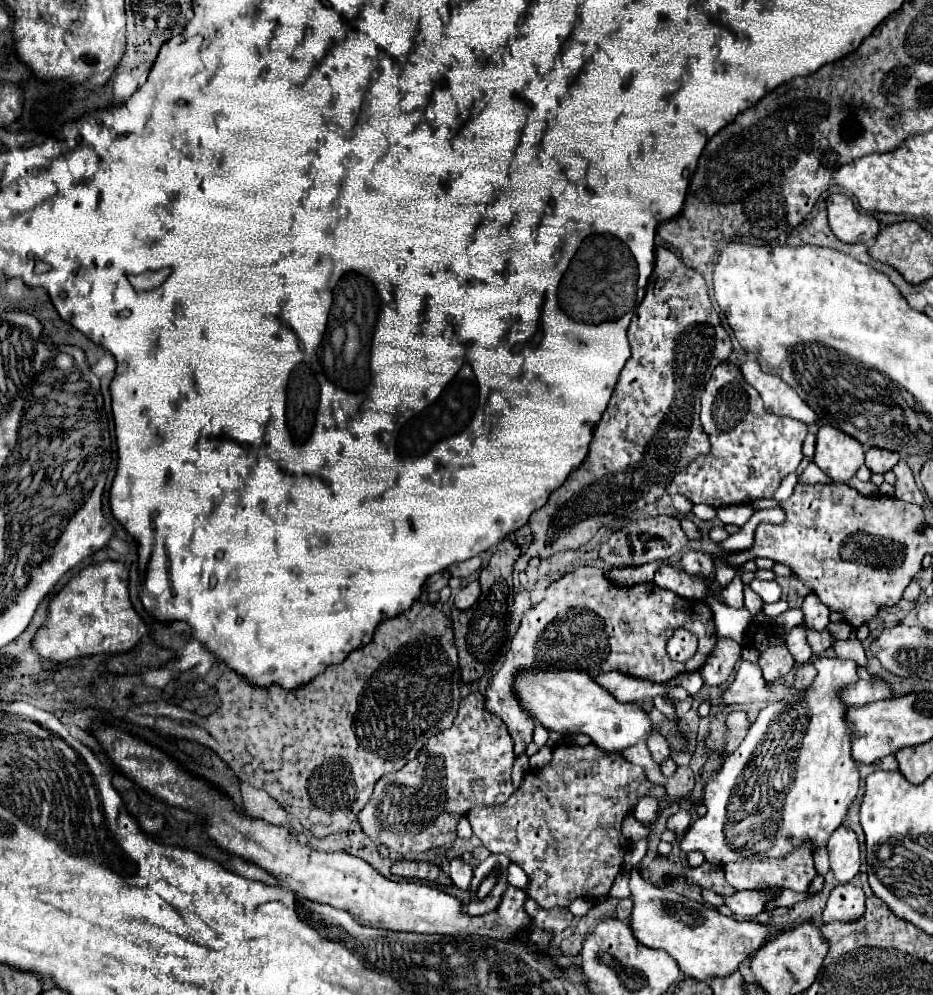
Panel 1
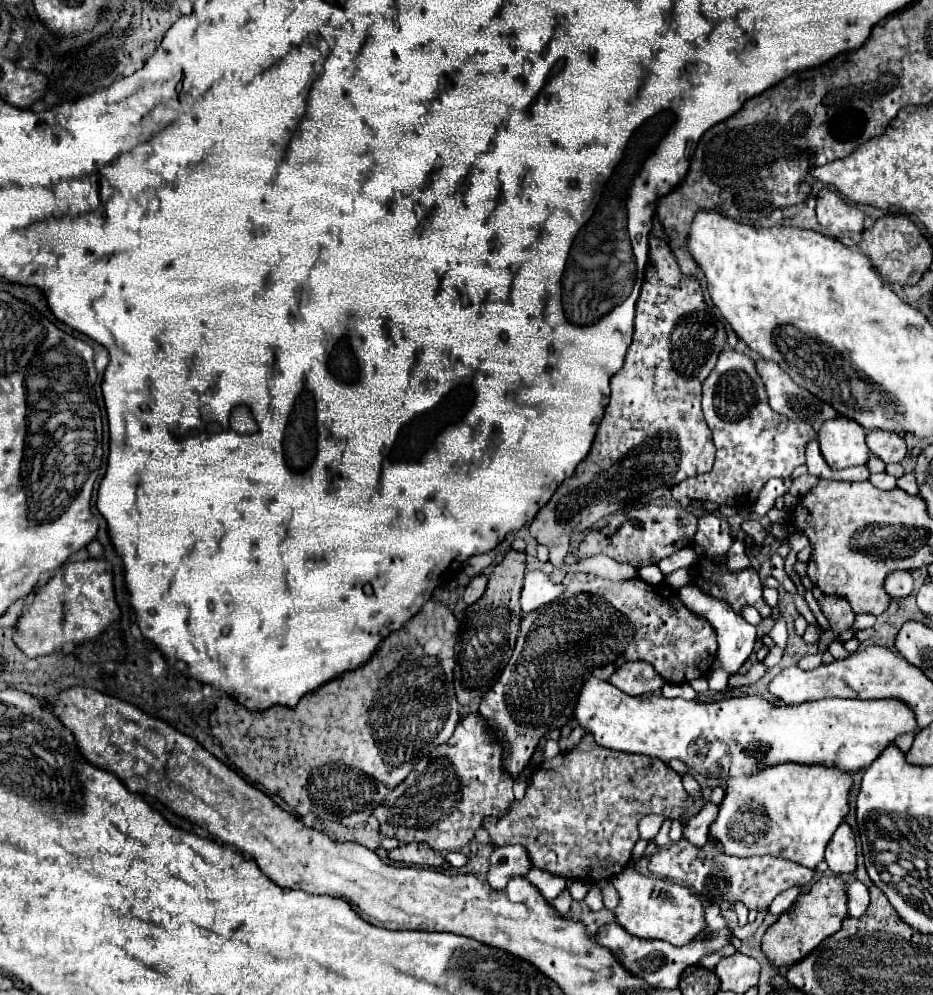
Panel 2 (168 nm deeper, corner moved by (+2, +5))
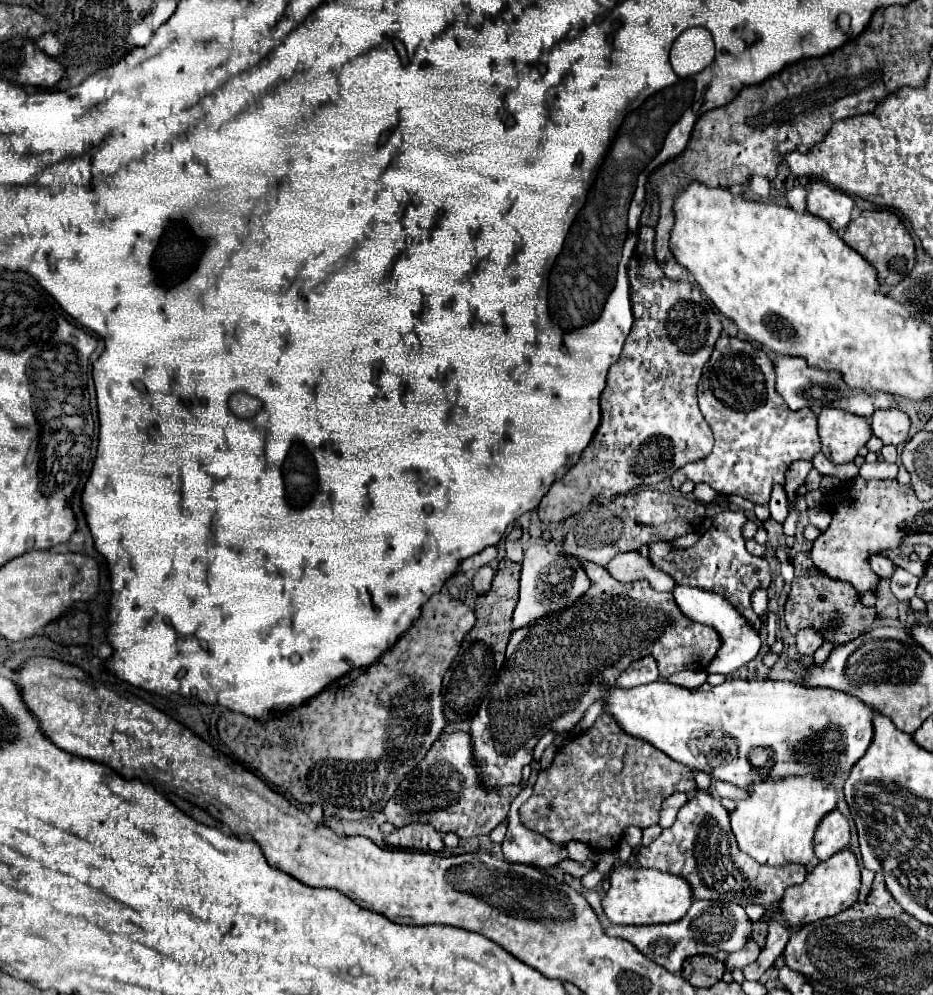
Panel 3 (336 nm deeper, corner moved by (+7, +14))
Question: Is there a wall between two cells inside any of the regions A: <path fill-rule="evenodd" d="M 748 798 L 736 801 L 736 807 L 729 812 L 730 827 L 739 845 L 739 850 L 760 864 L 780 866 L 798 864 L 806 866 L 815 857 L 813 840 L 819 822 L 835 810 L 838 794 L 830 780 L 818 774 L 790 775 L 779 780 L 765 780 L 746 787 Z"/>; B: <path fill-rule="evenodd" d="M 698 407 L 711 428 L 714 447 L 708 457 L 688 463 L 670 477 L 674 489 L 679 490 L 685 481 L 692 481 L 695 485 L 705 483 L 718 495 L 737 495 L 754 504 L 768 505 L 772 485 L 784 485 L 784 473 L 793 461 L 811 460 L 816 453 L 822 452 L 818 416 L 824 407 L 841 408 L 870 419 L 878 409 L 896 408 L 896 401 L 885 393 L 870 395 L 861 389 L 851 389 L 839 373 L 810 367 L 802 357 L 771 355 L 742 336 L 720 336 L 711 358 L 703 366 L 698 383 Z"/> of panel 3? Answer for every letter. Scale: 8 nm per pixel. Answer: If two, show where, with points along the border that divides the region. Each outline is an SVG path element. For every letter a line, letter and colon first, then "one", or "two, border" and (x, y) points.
A: one
B: two, border (773, 355), (771, 364), (776, 392), (792, 410), (808, 407), (817, 416)

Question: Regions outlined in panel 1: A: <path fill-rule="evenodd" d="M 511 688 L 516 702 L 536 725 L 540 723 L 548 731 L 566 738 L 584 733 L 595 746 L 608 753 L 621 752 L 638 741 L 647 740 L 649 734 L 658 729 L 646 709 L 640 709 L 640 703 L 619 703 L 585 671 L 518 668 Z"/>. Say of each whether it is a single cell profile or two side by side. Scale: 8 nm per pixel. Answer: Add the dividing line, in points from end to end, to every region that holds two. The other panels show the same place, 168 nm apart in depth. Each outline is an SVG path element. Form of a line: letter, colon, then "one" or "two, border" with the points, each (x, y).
A: one

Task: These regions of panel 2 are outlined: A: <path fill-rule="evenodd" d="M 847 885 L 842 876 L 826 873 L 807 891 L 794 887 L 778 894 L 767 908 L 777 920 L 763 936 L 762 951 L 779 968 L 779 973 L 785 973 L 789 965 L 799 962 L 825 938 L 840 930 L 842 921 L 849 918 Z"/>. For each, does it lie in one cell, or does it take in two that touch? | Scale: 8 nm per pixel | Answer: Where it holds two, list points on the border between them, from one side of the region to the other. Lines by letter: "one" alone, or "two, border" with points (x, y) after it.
A: two, border (802, 890), (793, 902), (777, 917)

